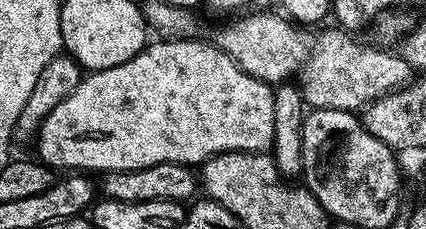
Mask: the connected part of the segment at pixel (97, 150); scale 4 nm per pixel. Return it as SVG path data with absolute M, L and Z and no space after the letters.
M189 38L155 40L144 46L141 53L133 56L125 64L114 66L108 70L96 70L88 73L84 77L82 84L64 102L57 104L57 108L53 108L53 112L41 124L37 135L37 143L39 142L38 161L42 162L44 166L58 168L60 171L63 169L63 172L91 172L87 170L110 172L113 170L144 170L153 164L165 164L166 162L202 164L207 159L212 158L214 154L224 154L234 150L244 150L254 154L270 151L275 141L273 136L274 89L268 83L249 76L218 46L210 41L207 41L208 43L199 41Z

